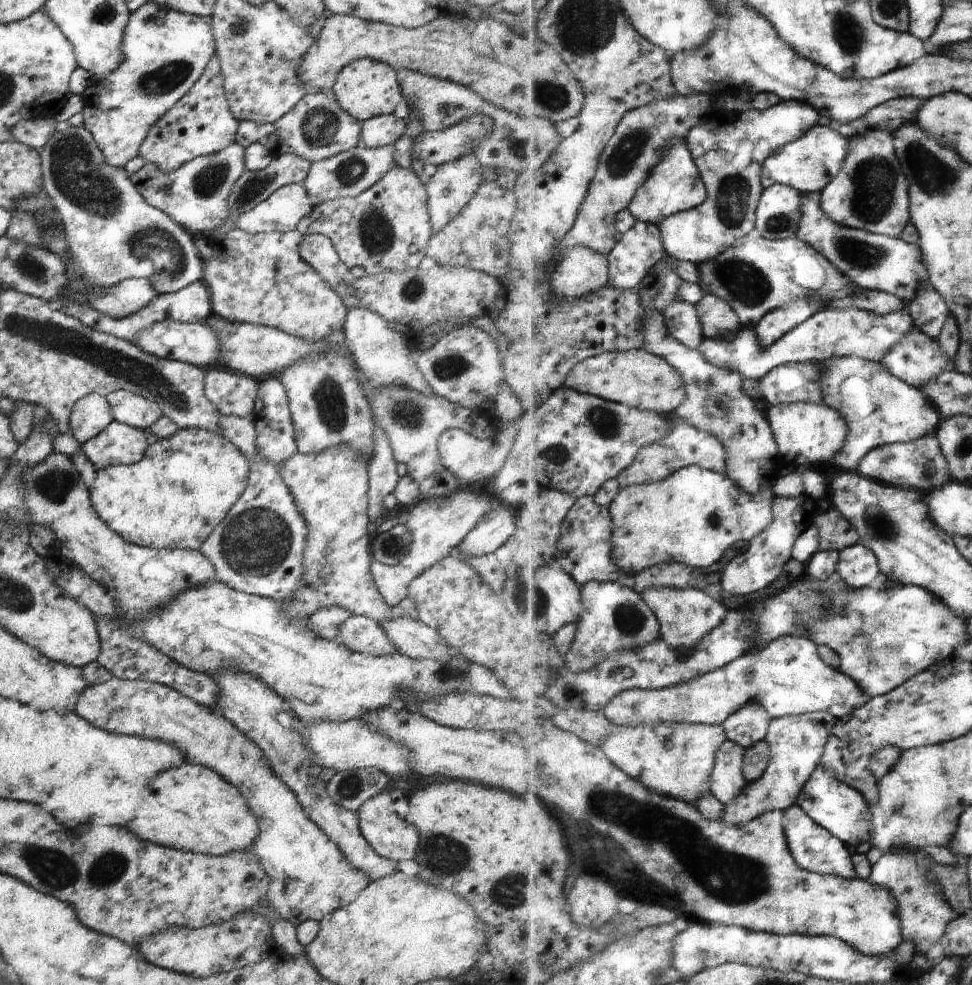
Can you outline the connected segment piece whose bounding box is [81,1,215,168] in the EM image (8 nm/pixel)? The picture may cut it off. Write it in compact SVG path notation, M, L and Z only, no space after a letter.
M149 1L130 14L121 50L124 60L120 62L120 66L100 78L93 79L91 85L84 90L84 108L81 112L83 127L92 134L104 160L116 168L124 168L128 160L139 155L140 145L152 125L156 124L202 76L215 54L215 41L208 19L167 10Z

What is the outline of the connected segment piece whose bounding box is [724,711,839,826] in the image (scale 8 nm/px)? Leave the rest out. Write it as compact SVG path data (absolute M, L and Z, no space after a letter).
M828 711L776 718L766 738L772 748L772 760L768 770L761 779L747 786L744 794L740 794L738 802L727 805L724 821L742 826L768 812L788 810L796 805L804 787L821 765L838 721L839 717Z

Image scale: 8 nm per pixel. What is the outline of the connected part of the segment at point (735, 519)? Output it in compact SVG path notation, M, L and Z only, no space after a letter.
M700 465L687 466L662 482L623 487L618 493L616 500L610 506L610 510L615 518L614 557L616 562L618 562L618 566L622 570L626 570L628 574L640 574L640 572L644 572L648 568L654 568L654 566L660 566L660 564L672 564L674 562L682 562L682 564L688 564L688 566L694 566L694 568L702 568L702 566L708 568L708 566L716 564L718 560L722 560L726 550L734 546L736 542L742 542L742 540L746 542L746 540L750 541L752 538L760 536L775 521L775 510L773 508L776 498L777 494L773 490L763 490L758 492L758 494L752 494L752 492L748 492L740 484L736 484L729 473L724 474L713 470L706 470L706 468Z

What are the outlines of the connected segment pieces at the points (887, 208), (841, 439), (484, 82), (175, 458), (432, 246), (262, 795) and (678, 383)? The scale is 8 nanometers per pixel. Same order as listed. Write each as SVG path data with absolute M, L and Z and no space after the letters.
M870 129L852 140L853 148L844 169L821 193L823 208L839 224L900 239L911 224L911 184L897 154L895 136L885 129Z
M805 403L768 405L766 415L775 431L779 449L784 456L800 466L830 464L842 453L850 437L848 419L828 403Z
M328 14L320 36L304 54L303 62L298 68L298 80L307 95L324 94L333 90L333 86L340 70L350 62L370 58L374 62L388 64L396 72L399 70L413 70L428 76L457 82L467 86L474 93L480 95L488 103L506 110L520 117L546 118L552 123L562 123L571 118L579 117L583 113L587 96L583 84L576 78L570 66L564 61L562 54L556 51L544 40L516 35L503 23L492 18L480 18L470 24L458 24L454 30L446 32L438 28L438 18L430 24L406 29L379 21L368 21L353 15Z
M192 427L148 445L144 458L136 464L97 470L88 492L96 514L126 542L160 550L199 550L246 490L250 469L246 456L227 438Z
M494 181L481 184L460 211L460 214L428 241L426 257L439 265L462 267L488 274L498 280L509 270L510 242L507 238L510 222L517 208L513 190L505 190Z
M114 677L112 680L89 685L86 690L82 690L76 702L75 713L100 730L172 744L182 752L186 763L207 766L238 788L242 798L248 802L248 808L256 816L256 822L260 828L256 842L248 850L256 854L260 866L271 878L268 887L268 902L274 912L292 926L297 927L305 920L320 922L326 914L332 914L332 911L352 904L371 883L370 878L366 878L364 872L357 871L342 851L338 850L336 843L332 842L323 830L320 830L320 827L308 818L296 795L273 772L262 749L248 736L242 734L228 718L221 716L219 711L210 710L160 683Z
M646 349L606 352L589 358L588 362L576 366L576 370L567 380L572 390L628 404L640 410L656 410L666 415L676 413L688 398L684 374L680 374L680 370L676 370L666 358L652 354Z

